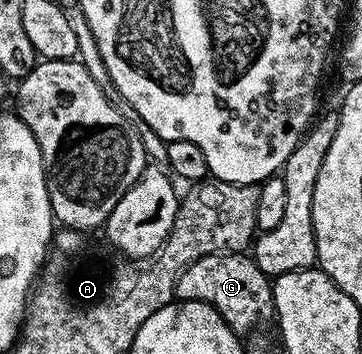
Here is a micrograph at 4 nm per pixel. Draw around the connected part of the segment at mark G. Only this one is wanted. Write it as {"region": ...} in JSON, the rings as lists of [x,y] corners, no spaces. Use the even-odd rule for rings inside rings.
{"region":[[[243,252],[206,254],[201,260],[193,260],[175,281],[175,298],[180,302],[209,304],[229,324],[231,331],[240,336],[258,331],[270,318],[272,321],[276,317],[272,279],[257,268],[254,257]]]}

